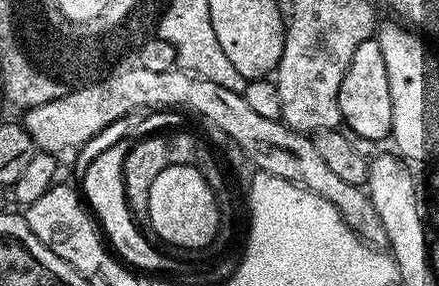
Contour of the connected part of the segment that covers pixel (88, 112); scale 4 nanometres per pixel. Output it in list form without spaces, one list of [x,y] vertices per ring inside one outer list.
[[[137,67],[137,72],[130,69],[124,71],[121,80],[109,75],[103,76],[97,83],[79,86],[51,103],[25,110],[22,124],[34,141],[35,148],[58,155],[61,154],[60,151],[79,148],[131,109],[146,108],[154,111],[157,105],[162,109],[191,109],[192,112],[199,113],[220,132],[227,133],[246,152],[246,157],[255,165],[255,170],[303,185],[308,191],[320,195],[323,201],[332,203],[332,207],[340,211],[344,223],[348,223],[348,227],[361,241],[375,247],[388,246],[388,235],[384,235],[380,215],[376,215],[376,207],[372,207],[369,193],[361,185],[339,179],[327,167],[320,151],[316,151],[313,136],[297,133],[280,119],[266,119],[259,112],[252,111],[243,94],[228,91],[228,87],[220,87],[220,83],[197,77],[186,69]]]

